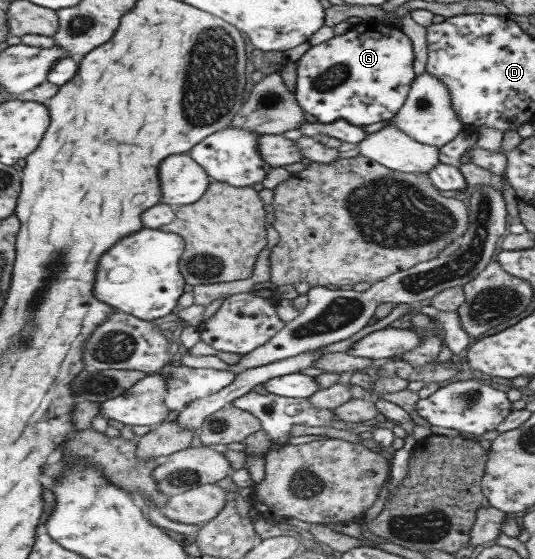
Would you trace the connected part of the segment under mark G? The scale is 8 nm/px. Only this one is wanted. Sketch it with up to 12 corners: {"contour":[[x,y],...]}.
{"contour":[[362,21],[296,60],[295,101],[323,124],[390,120],[412,44]]}

